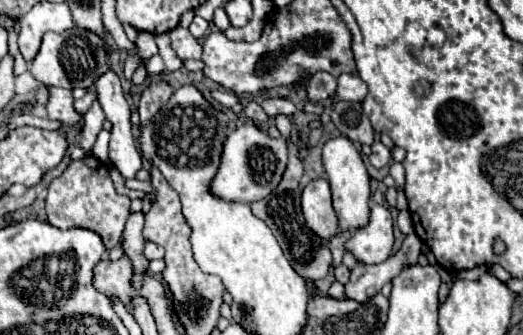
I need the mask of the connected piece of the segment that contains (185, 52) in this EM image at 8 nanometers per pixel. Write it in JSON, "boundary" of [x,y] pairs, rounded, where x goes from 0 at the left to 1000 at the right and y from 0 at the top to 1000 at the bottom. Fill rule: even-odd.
{"boundary":[[[352,81],[329,87],[325,93],[325,116],[329,116],[329,140],[333,140],[337,164],[348,182],[352,176],[382,176],[386,170],[382,122],[375,122],[359,87],[352,87]]]}

